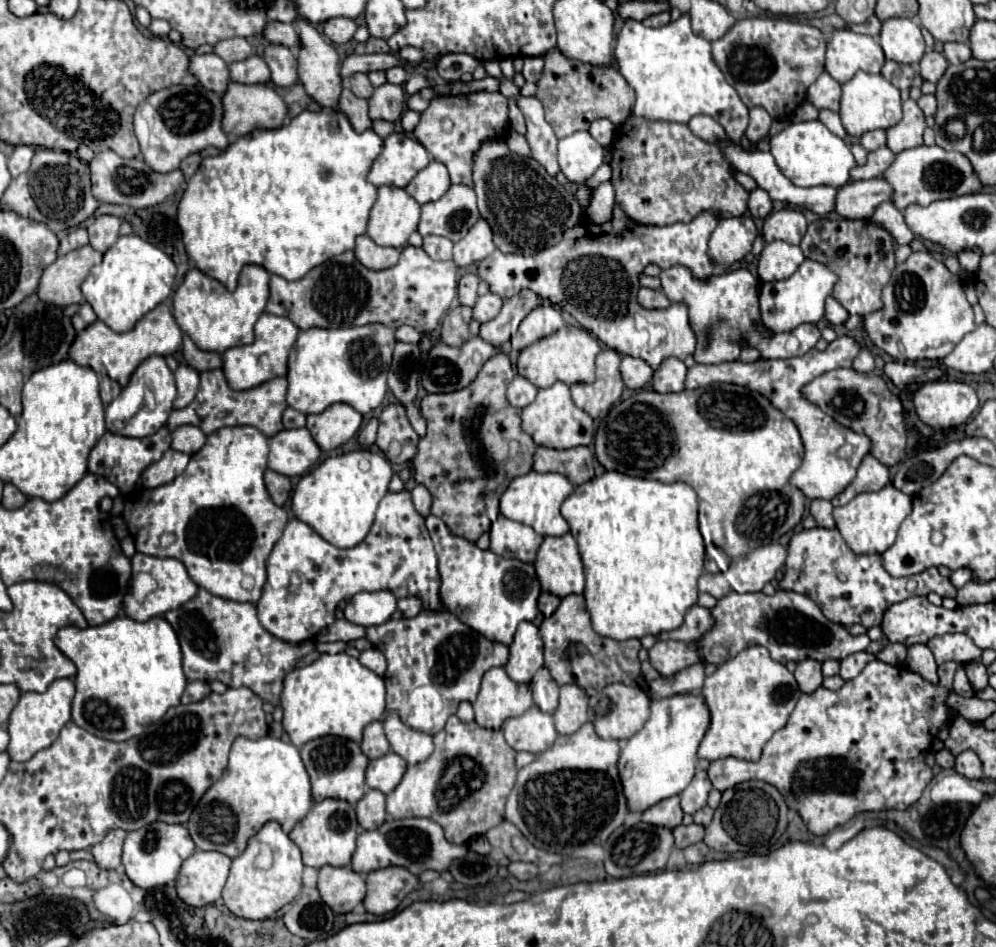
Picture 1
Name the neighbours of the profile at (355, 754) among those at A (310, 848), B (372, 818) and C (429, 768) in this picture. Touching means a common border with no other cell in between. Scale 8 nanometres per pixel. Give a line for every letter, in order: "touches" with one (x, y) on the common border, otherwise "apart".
A: touches (337, 799)
B: touches (362, 797)
C: apart

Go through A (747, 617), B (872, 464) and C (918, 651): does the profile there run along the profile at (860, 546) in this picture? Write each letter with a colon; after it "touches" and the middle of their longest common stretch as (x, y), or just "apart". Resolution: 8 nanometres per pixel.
A: apart
B: touches (862, 493)
C: apart

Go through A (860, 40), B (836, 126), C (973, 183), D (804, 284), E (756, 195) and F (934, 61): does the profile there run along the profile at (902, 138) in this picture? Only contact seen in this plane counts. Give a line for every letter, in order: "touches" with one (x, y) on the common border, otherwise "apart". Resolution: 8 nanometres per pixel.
A: apart
B: apart
C: touches (911, 148)
D: apart
E: apart
F: apart

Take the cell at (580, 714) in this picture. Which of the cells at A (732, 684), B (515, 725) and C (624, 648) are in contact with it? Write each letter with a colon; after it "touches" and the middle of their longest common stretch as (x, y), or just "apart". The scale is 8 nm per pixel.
A: apart
B: touches (557, 729)
C: touches (573, 683)

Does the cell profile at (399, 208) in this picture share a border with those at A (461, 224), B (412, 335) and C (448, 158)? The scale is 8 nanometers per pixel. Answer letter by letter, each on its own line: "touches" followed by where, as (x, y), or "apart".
A: touches (419, 217)
B: apart
C: apart

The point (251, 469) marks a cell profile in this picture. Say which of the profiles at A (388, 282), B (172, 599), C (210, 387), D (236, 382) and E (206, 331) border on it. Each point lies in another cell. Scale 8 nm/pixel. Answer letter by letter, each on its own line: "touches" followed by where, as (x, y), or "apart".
A: apart
B: touches (172, 557)
C: touches (241, 425)
D: apart
E: apart

